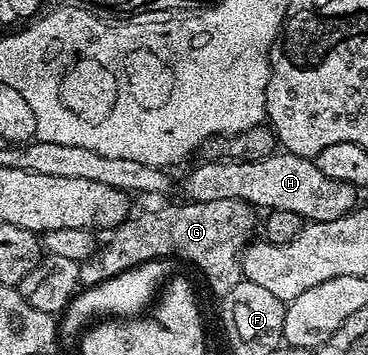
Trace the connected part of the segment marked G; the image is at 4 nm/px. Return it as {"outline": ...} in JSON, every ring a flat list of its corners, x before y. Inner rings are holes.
{"outline":[[216,199,215,201,191,201,186,205,166,205,151,213,131,215,109,234,106,242,78,267,78,284,85,287,104,283,120,271,128,271,140,263,148,263,157,257,170,259,183,257,191,261,206,276,210,289,218,299,225,297,236,283,243,281,242,250,250,244,256,233,255,210,240,199]]}

